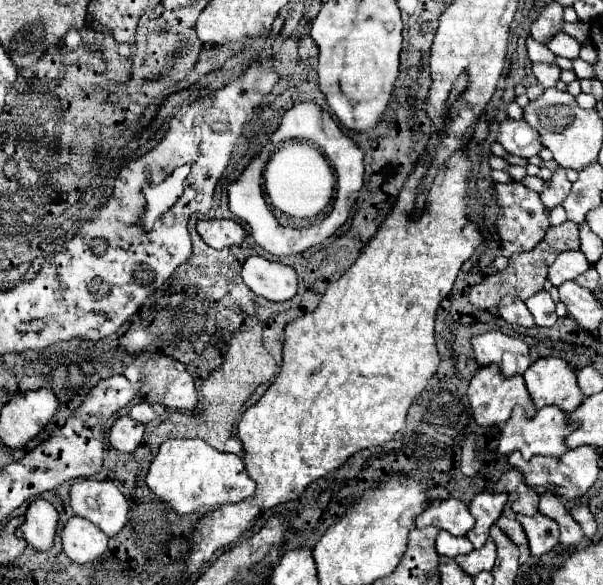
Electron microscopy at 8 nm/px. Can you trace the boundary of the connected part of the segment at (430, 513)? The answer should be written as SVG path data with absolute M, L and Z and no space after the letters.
M460 499L432 501L424 509L424 513L416 517L416 527L428 527L428 525L444 529L452 535L466 535L470 527L474 527L474 517Z

